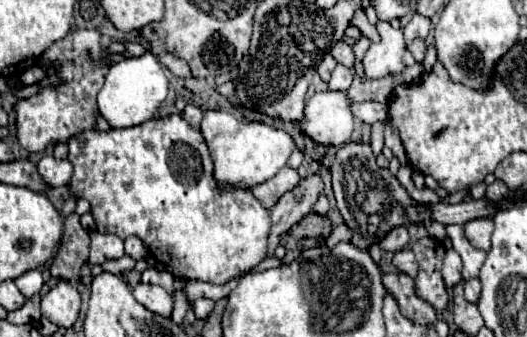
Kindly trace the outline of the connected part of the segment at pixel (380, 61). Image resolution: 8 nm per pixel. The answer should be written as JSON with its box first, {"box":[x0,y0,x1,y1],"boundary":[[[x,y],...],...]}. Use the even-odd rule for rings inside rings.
{"box":[361,21,406,79],"boundary":[[[377,21],[375,27],[381,35],[381,43],[371,43],[361,59],[365,77],[371,79],[399,73],[405,69],[401,61],[401,55],[406,51],[403,29],[395,29],[383,21]]]}

